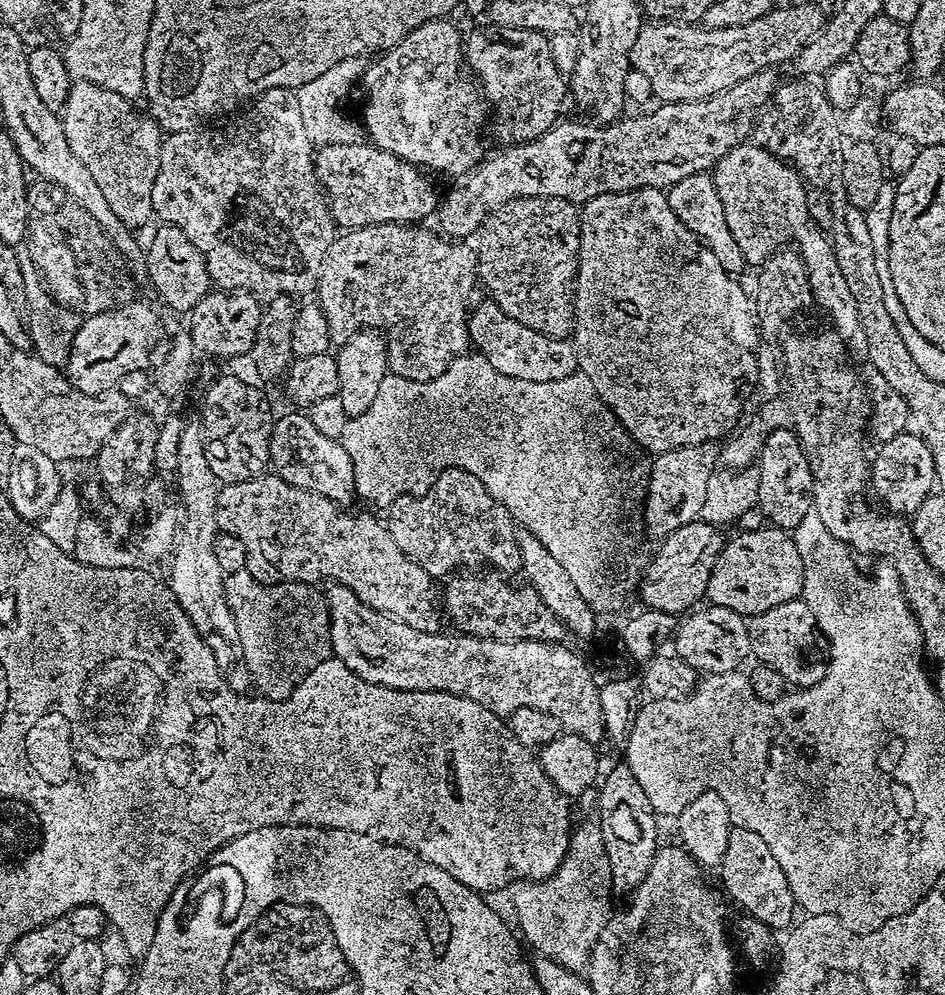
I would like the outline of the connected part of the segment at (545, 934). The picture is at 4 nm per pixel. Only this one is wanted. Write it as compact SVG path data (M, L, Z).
M596 822L580 824L571 829L564 859L551 874L524 882L512 896L516 907L515 923L524 931L523 939L540 951L541 957L557 960L563 968L584 970L600 931L613 911L614 889L610 861L606 856L600 827Z

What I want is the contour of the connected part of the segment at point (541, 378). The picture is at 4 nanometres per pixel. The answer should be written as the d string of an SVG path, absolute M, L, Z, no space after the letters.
M486 298L471 309L468 317L468 338L475 351L485 356L502 374L532 382L548 382L577 371L578 353L571 339L552 336L526 326L504 312L492 298Z

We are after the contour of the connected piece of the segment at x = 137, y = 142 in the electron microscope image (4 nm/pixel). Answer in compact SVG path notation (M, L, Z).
M73 79L62 119L70 150L94 174L94 182L106 194L110 210L122 218L127 228L140 230L154 216L152 191L158 174L162 129L147 111L139 112L127 98L115 88L103 88L88 79Z

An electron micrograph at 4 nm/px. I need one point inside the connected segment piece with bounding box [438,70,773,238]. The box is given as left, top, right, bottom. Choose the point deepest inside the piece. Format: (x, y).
(573, 161)

